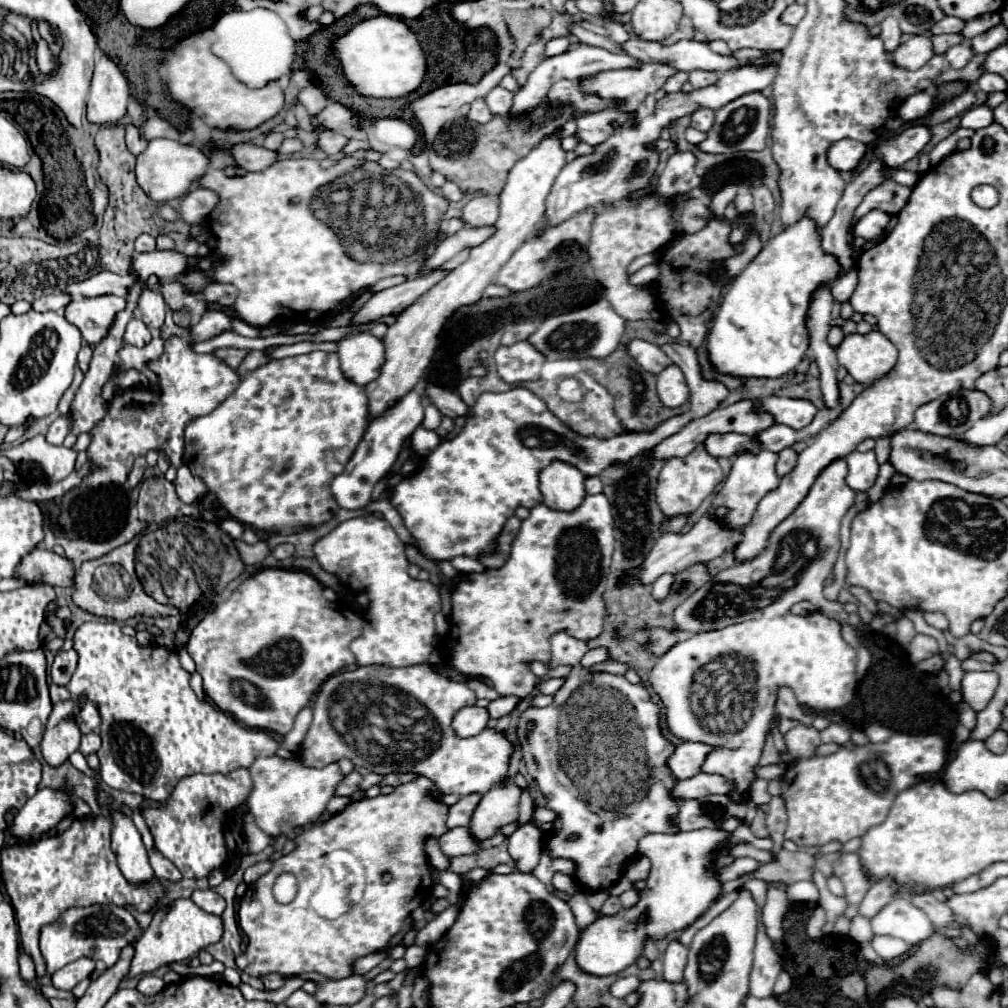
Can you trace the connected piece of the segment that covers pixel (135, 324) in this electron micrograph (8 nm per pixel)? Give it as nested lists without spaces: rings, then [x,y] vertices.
[[[134,317],[126,327],[124,341],[130,343],[130,345],[136,345],[136,347],[144,347],[152,341],[152,333],[148,331],[148,327],[138,317]]]

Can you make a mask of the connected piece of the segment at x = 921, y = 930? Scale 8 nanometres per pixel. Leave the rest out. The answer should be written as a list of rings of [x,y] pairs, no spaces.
[[[896,897],[872,917],[872,931],[914,945],[932,935],[934,925],[928,921],[926,913],[916,909],[906,897]]]

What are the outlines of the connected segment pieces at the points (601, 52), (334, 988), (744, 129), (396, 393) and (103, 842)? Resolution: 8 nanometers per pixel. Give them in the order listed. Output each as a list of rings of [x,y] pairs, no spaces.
[[[572,37],[572,41],[576,43],[574,49],[562,53],[562,55],[556,55],[556,57],[548,57],[544,59],[528,77],[526,85],[520,87],[520,91],[514,95],[514,105],[508,113],[508,119],[516,119],[516,117],[524,117],[524,115],[530,115],[546,97],[548,89],[552,87],[552,81],[558,81],[558,79],[576,79],[576,77],[584,77],[584,75],[592,75],[592,73],[600,73],[600,71],[608,71],[608,69],[624,69],[624,67],[636,67],[638,61],[630,55],[614,55],[602,47],[592,47],[592,45],[586,45],[586,43],[580,43],[576,37]]]
[[[304,973],[299,977],[318,983],[316,999],[320,1003],[350,1007],[366,995],[366,979],[364,975],[358,975],[358,973],[354,973],[352,977],[344,977],[340,981],[324,981],[324,977],[318,973]]]
[[[746,93],[736,101],[716,111],[716,125],[708,131],[708,139],[698,147],[706,153],[736,153],[736,151],[762,151],[770,133],[770,101],[760,93]]]
[[[544,137],[536,149],[532,149],[524,159],[520,159],[508,173],[508,181],[504,191],[500,193],[500,217],[496,221],[496,233],[486,239],[482,245],[470,249],[470,257],[450,271],[438,285],[434,285],[424,297],[414,301],[408,309],[402,311],[398,321],[388,327],[384,337],[386,361],[380,369],[378,379],[370,381],[364,389],[368,395],[368,419],[374,421],[376,417],[384,415],[396,401],[400,401],[406,393],[410,393],[420,377],[424,375],[426,367],[430,365],[434,351],[438,347],[438,335],[442,333],[444,321],[460,307],[476,303],[488,283],[494,281],[500,267],[512,257],[512,253],[532,235],[538,223],[544,217],[544,201],[550,193],[554,179],[558,177],[560,169],[566,165],[564,151],[560,149],[560,139]]]
[[[82,817],[82,819],[74,819],[72,825],[52,837],[40,837],[28,843],[16,843],[10,847],[4,847],[2,851],[2,881],[6,893],[15,910],[16,921],[20,927],[20,945],[24,949],[26,955],[30,955],[36,963],[36,973],[40,977],[46,977],[46,961],[40,953],[40,931],[44,925],[50,925],[54,921],[60,919],[60,915],[64,911],[68,911],[70,907],[86,907],[86,905],[94,905],[94,903],[110,903],[110,905],[120,905],[120,907],[136,907],[140,913],[150,911],[164,895],[166,895],[166,887],[162,883],[162,879],[158,879],[156,875],[150,881],[142,881],[142,883],[130,883],[118,869],[116,865],[116,855],[112,853],[110,847],[110,835],[112,835],[112,821],[108,817]]]

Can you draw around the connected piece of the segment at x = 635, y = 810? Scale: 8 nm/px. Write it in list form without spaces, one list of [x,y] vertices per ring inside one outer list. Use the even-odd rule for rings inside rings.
[[[566,633],[552,637],[550,667],[572,665],[566,683],[556,691],[554,703],[544,709],[528,709],[520,715],[518,739],[522,743],[522,755],[528,765],[528,773],[536,779],[538,789],[546,799],[546,807],[562,817],[562,827],[550,833],[544,841],[544,849],[552,859],[574,861],[576,869],[572,879],[584,891],[604,891],[610,883],[616,883],[626,867],[638,855],[638,841],[648,833],[678,833],[678,811],[684,799],[670,795],[676,779],[668,767],[670,755],[676,751],[660,729],[660,707],[650,699],[650,693],[642,685],[632,685],[626,677],[610,673],[588,673],[580,667],[580,659],[586,653],[586,643],[576,641]],[[570,835],[578,835],[576,841]]]

